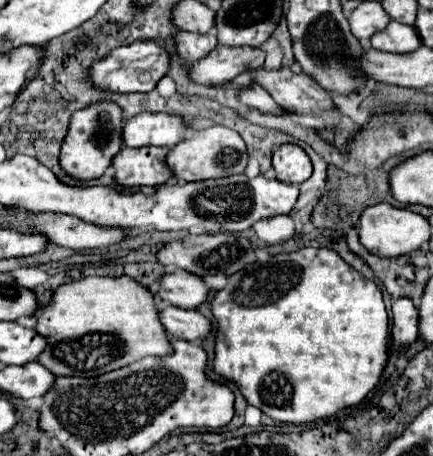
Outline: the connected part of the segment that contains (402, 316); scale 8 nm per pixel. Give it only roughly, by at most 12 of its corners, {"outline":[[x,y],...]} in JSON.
{"outline":[[409,298],[393,302],[393,344],[417,340],[417,308]]}

